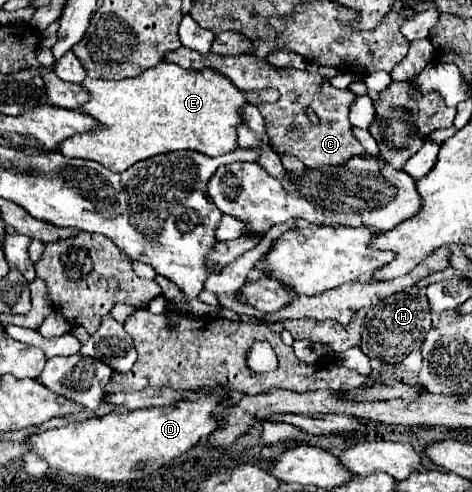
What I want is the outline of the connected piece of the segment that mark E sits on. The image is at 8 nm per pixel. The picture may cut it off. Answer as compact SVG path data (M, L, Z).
M159 62L155 68L147 72L125 78L125 80L93 80L87 78L83 84L91 100L81 108L83 112L95 116L103 116L103 128L71 136L59 146L59 152L73 158L87 158L103 164L111 172L123 172L139 160L147 160L155 154L167 154L173 150L197 150L207 156L219 156L225 152L233 152L237 148L237 126L243 122L241 110L247 106L247 96L239 90L227 76L217 70L201 68L201 70L185 70L173 62Z

